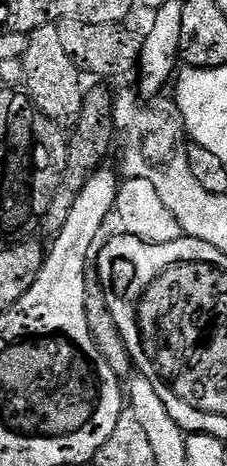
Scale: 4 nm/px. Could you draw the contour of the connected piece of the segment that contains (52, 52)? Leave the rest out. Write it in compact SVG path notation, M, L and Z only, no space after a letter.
M58 25L42 26L27 35L27 47L23 53L23 86L31 103L46 118L56 124L74 123L83 107L85 85L79 77L81 71L61 44Z

